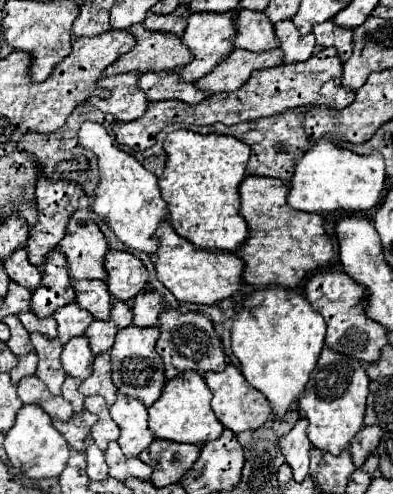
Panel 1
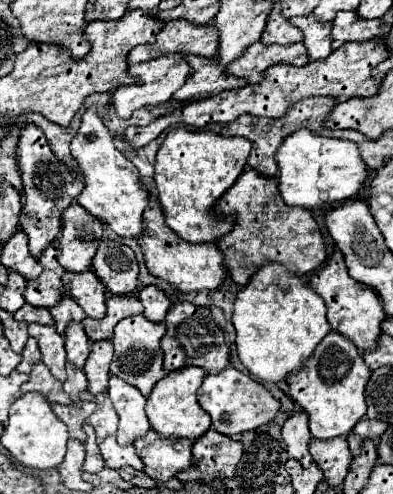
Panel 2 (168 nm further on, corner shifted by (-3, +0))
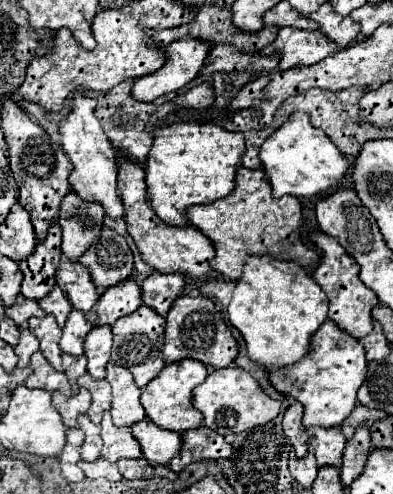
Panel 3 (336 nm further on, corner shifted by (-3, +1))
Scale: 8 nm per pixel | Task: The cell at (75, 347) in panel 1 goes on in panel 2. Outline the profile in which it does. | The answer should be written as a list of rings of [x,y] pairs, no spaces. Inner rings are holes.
[[[71,321],[67,323],[67,329],[65,329],[65,349],[67,349],[67,361],[73,363],[75,367],[83,367],[87,357],[89,357],[89,339],[85,335],[85,329],[81,323],[77,321]]]

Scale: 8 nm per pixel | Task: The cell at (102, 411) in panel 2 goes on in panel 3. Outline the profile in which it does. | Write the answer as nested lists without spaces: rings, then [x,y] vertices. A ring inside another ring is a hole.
[[[85,374],[77,380],[77,384],[91,392],[93,404],[91,404],[87,414],[95,424],[101,424],[103,412],[111,408],[111,386],[109,386],[109,382],[107,380],[93,380],[89,374]]]

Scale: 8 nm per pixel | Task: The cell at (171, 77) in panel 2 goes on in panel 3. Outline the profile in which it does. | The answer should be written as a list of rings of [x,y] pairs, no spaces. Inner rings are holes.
[[[177,40],[165,48],[165,64],[157,72],[137,78],[131,90],[131,96],[141,102],[153,102],[155,98],[181,90],[191,82],[201,70],[209,44],[199,40]]]

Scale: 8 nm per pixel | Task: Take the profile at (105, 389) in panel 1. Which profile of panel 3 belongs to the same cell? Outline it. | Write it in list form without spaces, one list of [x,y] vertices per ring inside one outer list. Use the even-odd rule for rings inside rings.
[[[97,326],[85,338],[85,356],[89,358],[87,372],[91,378],[105,378],[105,366],[111,356],[111,328]]]

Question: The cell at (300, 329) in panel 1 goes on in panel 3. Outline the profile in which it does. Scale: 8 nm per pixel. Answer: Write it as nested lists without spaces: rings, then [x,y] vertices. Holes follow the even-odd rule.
[[[251,256],[243,266],[243,276],[239,278],[231,304],[227,308],[229,322],[241,332],[247,344],[247,356],[263,368],[281,368],[303,360],[311,350],[311,340],[317,328],[327,320],[329,300],[319,284],[295,262],[275,260],[271,256]]]

